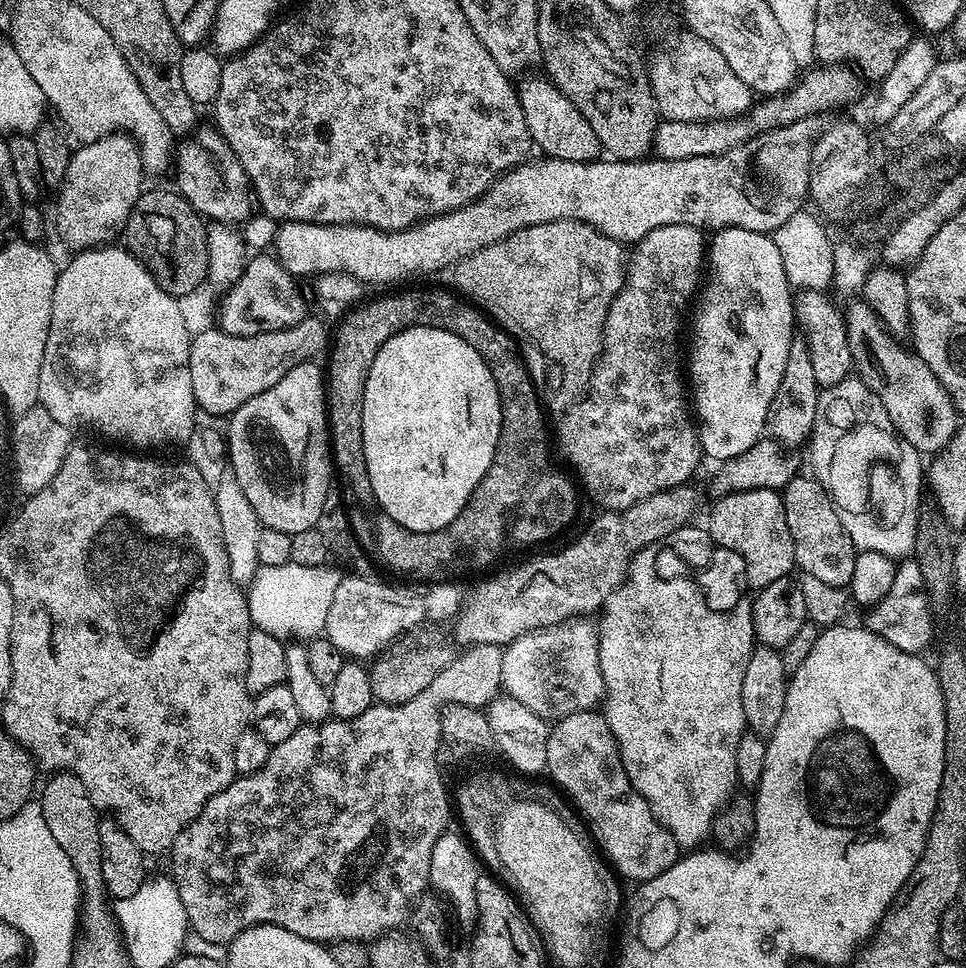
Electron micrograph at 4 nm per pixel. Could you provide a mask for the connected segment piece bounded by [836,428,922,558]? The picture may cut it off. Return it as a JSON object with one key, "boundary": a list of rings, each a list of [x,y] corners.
{"boundary":[[[895,428],[888,430],[888,436],[898,448],[898,456],[890,460],[874,460],[868,466],[866,474],[866,500],[862,510],[848,512],[837,504],[836,509],[842,518],[846,534],[850,534],[852,544],[862,552],[881,552],[893,558],[912,556],[912,547],[916,537],[916,522],[920,519],[920,488],[922,492],[921,453],[910,442],[906,442],[896,433]]]}

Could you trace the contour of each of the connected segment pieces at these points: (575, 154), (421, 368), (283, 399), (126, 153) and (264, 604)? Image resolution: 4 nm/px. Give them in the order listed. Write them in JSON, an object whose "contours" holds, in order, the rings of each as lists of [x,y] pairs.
{"contours":[[[[543,79],[528,80],[518,88],[522,114],[526,118],[531,143],[535,147],[537,144],[544,151],[541,153],[548,158],[583,164],[601,159],[602,149],[598,142],[598,134],[590,130],[590,122],[582,118],[574,102],[570,102],[570,98],[566,98],[566,94],[562,94],[562,90],[558,90],[551,79]]],[[[416,326],[394,334],[378,350],[377,357],[370,366],[369,376],[366,378],[365,397],[362,398],[362,446],[366,454],[366,470],[370,474],[370,486],[374,486],[374,494],[380,496],[380,501],[389,508],[389,511],[393,511],[397,519],[406,522],[410,528],[436,528],[441,531],[458,516],[494,462],[501,426],[502,410],[498,386],[494,386],[494,378],[482,354],[478,354],[474,346],[462,342],[462,338],[446,330]]],[[[316,362],[294,366],[294,370],[282,374],[282,378],[278,378],[278,382],[274,382],[274,386],[270,386],[270,390],[262,390],[262,394],[257,394],[255,398],[250,398],[250,402],[246,402],[236,412],[232,413],[227,421],[227,424],[229,424],[228,428],[226,427],[226,456],[230,461],[230,470],[238,478],[242,490],[246,493],[246,499],[250,502],[250,506],[254,506],[254,514],[258,514],[263,527],[282,530],[291,536],[298,534],[299,531],[310,530],[316,527],[318,518],[324,509],[326,498],[330,495],[330,488],[328,488],[328,472],[330,476],[330,437],[328,435],[325,379],[326,376],[322,371],[321,365],[319,368]]],[[[113,134],[92,144],[80,144],[77,149],[58,186],[56,228],[72,250],[111,245],[112,239],[123,233],[130,212],[146,188],[140,145],[127,134]]],[[[289,562],[282,566],[257,568],[251,584],[246,588],[253,625],[285,642],[308,642],[319,637],[326,626],[326,614],[330,614],[330,602],[342,575],[339,567],[330,567]]]]}

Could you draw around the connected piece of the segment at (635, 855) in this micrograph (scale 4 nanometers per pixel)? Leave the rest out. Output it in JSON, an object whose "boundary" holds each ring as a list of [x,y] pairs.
{"boundary":[[[589,710],[575,712],[560,717],[551,725],[546,742],[547,775],[552,775],[556,784],[564,787],[564,792],[576,803],[576,808],[588,819],[588,828],[596,839],[598,847],[604,851],[604,856],[628,880],[643,882],[650,878],[658,878],[681,855],[682,849],[675,838],[656,821],[656,816],[650,810],[646,798],[634,790],[626,770],[622,766],[620,751],[616,745],[614,734],[599,711]]]}

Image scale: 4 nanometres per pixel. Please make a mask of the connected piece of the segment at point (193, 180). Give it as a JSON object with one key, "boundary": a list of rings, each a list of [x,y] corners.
{"boundary":[[[215,127],[202,128],[191,137],[193,140],[189,144],[184,144],[181,148],[179,145],[175,153],[174,172],[178,174],[178,191],[190,206],[209,221],[248,221],[254,215],[254,191],[246,170],[242,170],[242,162],[238,162],[234,150],[230,150]]]}

